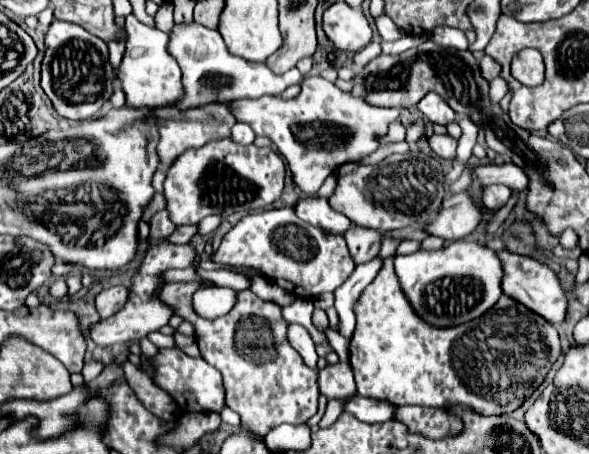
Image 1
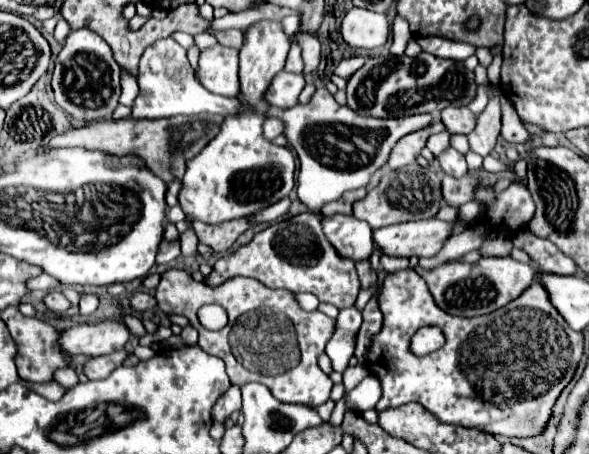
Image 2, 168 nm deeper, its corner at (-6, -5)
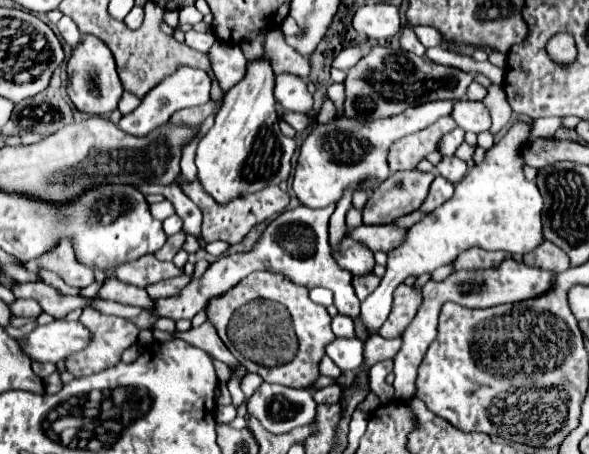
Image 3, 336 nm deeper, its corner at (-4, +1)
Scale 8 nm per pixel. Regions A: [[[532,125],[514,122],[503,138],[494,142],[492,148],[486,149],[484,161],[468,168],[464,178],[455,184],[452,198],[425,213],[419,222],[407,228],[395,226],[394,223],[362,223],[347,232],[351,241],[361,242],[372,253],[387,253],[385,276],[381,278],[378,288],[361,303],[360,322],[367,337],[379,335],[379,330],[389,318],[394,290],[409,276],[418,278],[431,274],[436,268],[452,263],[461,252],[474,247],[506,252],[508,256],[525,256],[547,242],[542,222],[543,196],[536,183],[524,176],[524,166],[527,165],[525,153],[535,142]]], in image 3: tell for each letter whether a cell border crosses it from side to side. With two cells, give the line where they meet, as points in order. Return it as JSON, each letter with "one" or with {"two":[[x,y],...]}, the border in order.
{"A":{"two":[[407,228],[401,241],[387,253]]}}

